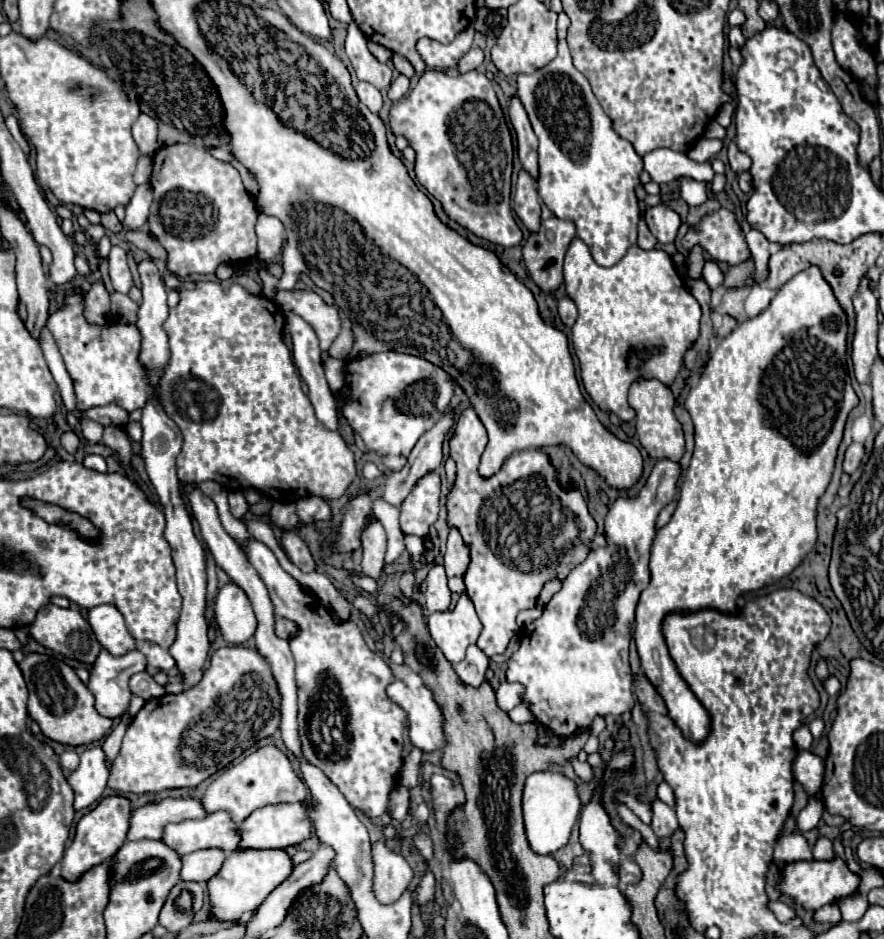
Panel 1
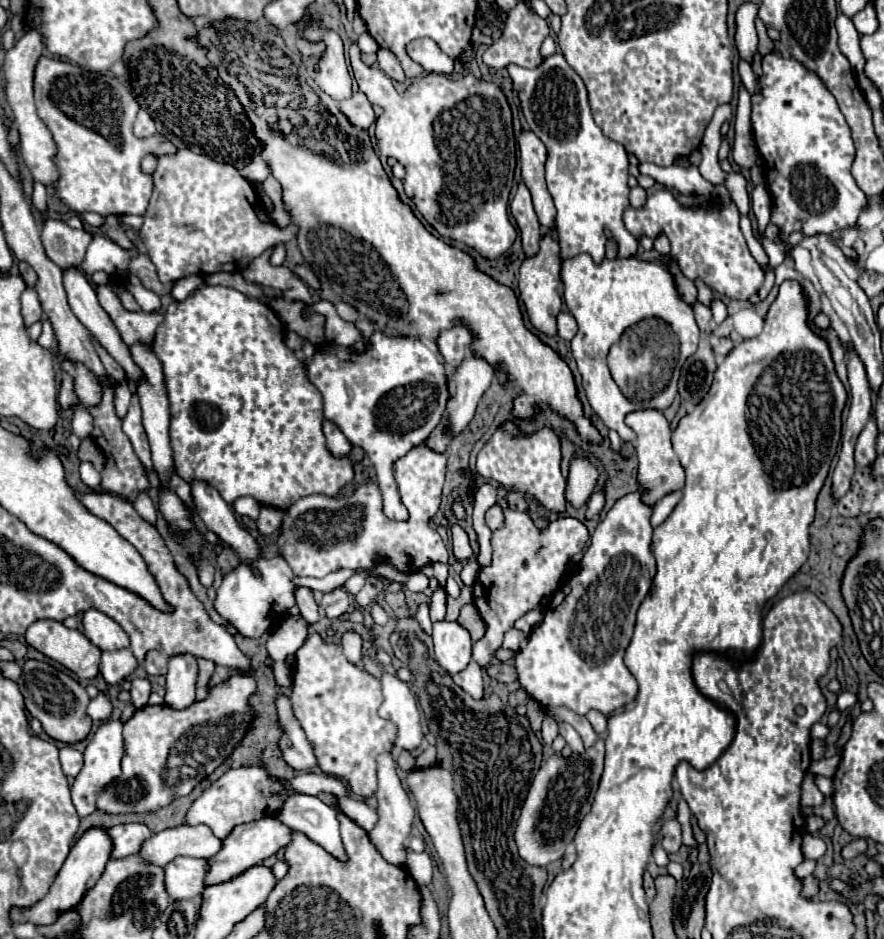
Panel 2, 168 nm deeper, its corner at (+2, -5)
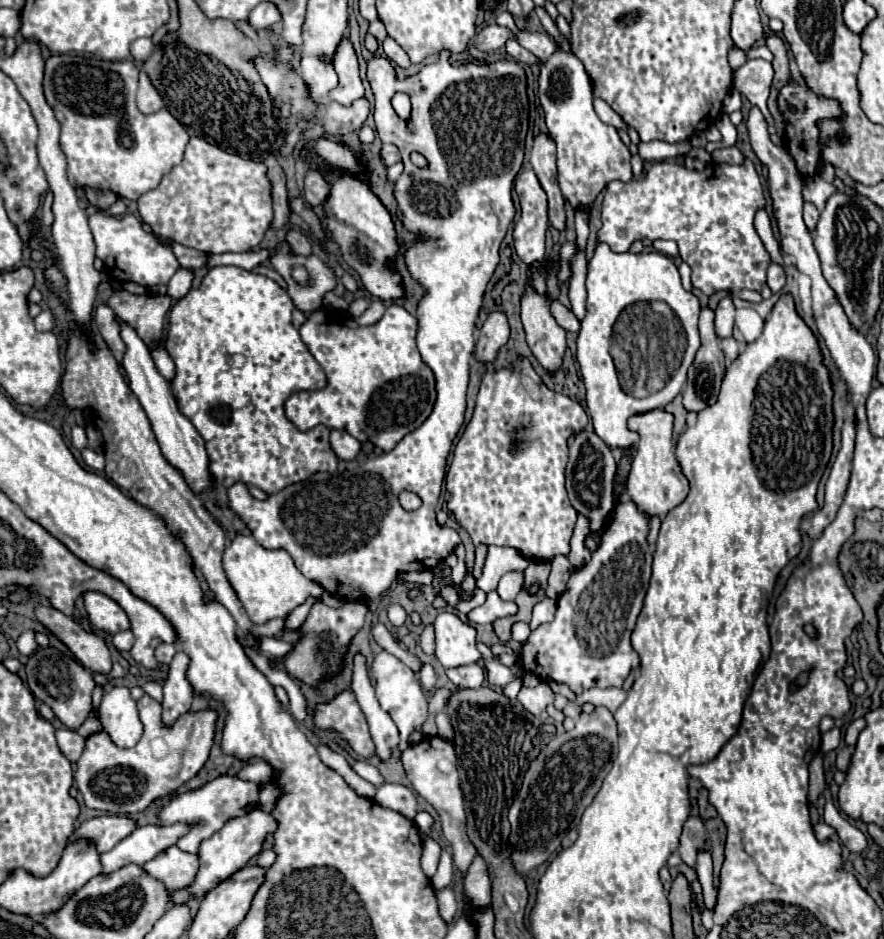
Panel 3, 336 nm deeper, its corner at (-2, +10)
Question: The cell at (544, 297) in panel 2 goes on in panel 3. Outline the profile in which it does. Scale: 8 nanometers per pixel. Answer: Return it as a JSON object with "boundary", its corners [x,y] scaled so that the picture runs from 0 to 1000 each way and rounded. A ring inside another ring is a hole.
{"boundary":[[[595,305],[590,315],[590,345],[604,381],[620,398],[627,398],[636,390],[640,351],[633,349],[624,339],[618,317],[604,311],[600,305]]]}

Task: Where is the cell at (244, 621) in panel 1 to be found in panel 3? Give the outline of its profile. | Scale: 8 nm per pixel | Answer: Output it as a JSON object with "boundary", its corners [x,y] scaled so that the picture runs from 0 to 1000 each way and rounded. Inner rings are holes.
{"boundary":[[[267,571],[253,586],[253,607],[267,628],[274,645],[287,665],[299,665],[308,658],[326,656],[335,645],[344,643],[348,635],[364,635],[364,624],[348,618],[333,603],[324,586],[301,586],[285,571]]]}

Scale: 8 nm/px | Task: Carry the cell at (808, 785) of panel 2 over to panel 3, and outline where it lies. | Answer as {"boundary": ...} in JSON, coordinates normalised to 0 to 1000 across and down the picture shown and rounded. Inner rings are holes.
{"boundary":[[[957,794],[948,802],[948,807],[946,807],[946,818],[948,820],[958,821],[965,801],[966,796]]]}

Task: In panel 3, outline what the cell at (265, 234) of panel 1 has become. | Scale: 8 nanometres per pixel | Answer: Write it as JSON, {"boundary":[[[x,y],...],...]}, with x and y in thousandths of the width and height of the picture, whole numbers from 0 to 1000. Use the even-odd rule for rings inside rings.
{"boundary":[[[303,266],[283,267],[276,269],[253,269],[244,273],[235,273],[235,283],[269,283],[276,288],[284,289],[292,279],[303,277],[305,268]]]}

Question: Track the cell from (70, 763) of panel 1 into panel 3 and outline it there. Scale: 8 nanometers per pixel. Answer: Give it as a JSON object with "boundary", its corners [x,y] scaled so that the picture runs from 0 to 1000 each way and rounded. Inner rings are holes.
{"boundary":[[[77,775],[63,777],[63,790],[66,790],[68,801],[70,801],[79,812],[86,812],[86,809],[93,805],[95,792],[97,792],[97,788],[95,788],[93,784],[88,784],[88,780],[77,777]]]}

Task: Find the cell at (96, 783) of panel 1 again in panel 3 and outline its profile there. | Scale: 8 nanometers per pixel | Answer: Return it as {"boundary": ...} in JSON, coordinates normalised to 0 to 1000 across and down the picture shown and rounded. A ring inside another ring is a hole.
{"boundary":[[[129,731],[124,737],[118,737],[113,750],[113,765],[115,765],[115,777],[122,780],[127,790],[136,797],[149,797],[161,784],[161,769],[156,765],[154,748],[149,745],[147,735],[143,731]]]}

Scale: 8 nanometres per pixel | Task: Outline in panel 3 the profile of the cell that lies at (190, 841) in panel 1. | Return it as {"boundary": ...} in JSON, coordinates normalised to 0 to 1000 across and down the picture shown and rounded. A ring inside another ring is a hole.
{"boundary":[[[174,878],[174,880],[154,882],[147,890],[136,895],[124,907],[113,909],[115,931],[131,929],[143,920],[163,922],[176,909],[197,901],[201,892],[206,892],[210,886],[213,886],[210,878],[195,878],[195,880]]]}

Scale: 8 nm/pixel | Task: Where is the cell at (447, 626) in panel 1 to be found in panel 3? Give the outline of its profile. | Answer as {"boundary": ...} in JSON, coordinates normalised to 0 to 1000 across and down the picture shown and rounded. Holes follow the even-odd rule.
{"boundary":[[[500,652],[491,660],[493,701],[502,711],[518,711],[543,705],[545,696],[538,692],[538,671],[523,662],[514,652]]]}

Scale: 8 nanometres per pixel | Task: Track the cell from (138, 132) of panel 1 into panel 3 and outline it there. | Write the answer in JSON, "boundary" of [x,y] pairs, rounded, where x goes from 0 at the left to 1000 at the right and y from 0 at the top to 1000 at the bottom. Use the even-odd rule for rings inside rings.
{"boundary":[[[158,77],[158,94],[156,94],[156,117],[163,121],[179,119],[183,115],[183,104],[179,96],[170,89],[165,77]]]}

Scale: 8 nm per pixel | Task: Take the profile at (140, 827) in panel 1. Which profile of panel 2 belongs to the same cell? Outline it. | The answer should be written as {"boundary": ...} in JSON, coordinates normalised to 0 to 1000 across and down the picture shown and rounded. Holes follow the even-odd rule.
{"boundary":[[[143,876],[143,879],[131,879],[122,883],[122,889],[127,891],[127,913],[138,915],[145,911],[154,911],[165,894],[170,894],[172,885],[163,876]]]}

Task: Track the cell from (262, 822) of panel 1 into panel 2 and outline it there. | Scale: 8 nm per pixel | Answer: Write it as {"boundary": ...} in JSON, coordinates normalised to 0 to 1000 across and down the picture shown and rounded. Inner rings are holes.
{"boundary":[[[301,870],[301,872],[292,872],[285,876],[276,876],[269,879],[256,894],[253,894],[253,902],[238,913],[238,928],[233,932],[233,942],[242,942],[242,940],[251,940],[258,938],[267,932],[271,932],[274,928],[296,919],[299,915],[312,911],[319,902],[328,900],[330,894],[330,883],[324,881],[319,874],[314,874],[312,870]]]}

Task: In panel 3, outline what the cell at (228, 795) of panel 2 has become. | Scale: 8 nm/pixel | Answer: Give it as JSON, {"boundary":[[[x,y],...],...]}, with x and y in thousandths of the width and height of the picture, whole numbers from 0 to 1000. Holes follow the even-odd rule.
{"boundary":[[[249,826],[249,829],[231,835],[224,841],[215,841],[215,843],[199,848],[190,858],[186,858],[181,863],[179,878],[181,880],[192,880],[199,875],[210,878],[215,884],[210,890],[206,890],[199,897],[199,901],[208,907],[222,909],[226,897],[231,892],[238,892],[242,886],[247,886],[260,871],[276,869],[283,863],[287,863],[292,858],[292,843],[294,843],[294,837],[287,833],[278,833],[278,831],[271,831],[267,826]]]}

